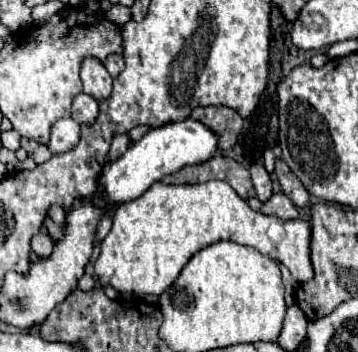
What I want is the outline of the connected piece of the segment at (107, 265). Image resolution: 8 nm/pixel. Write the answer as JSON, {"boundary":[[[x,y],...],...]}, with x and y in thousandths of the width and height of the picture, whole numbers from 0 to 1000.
{"boundary":[[[617,511],[511,528],[461,528],[433,517],[388,563],[332,580],[316,608],[316,648],[282,688],[282,722],[265,739],[265,778],[282,813],[316,813],[327,830],[444,841],[494,795],[539,722],[612,682],[718,705],[729,722],[796,750],[830,801],[874,790],[863,705],[869,631],[796,631],[712,602],[634,517]]]}

